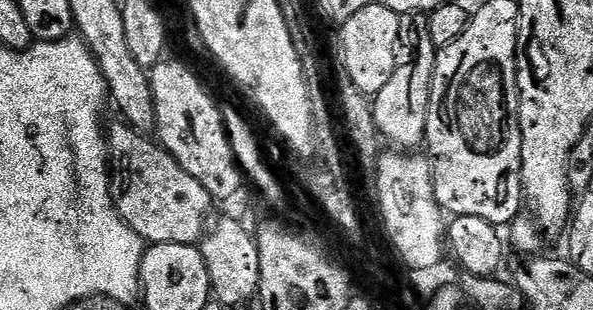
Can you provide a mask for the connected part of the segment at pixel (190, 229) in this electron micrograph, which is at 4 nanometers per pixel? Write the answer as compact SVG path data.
M117 121L117 124L108 128L110 191L117 212L124 223L134 229L146 244L191 244L196 246L206 234L207 219L211 205L213 205L213 198L207 193L207 189L199 184L199 181L187 173L182 166L179 166L173 155L148 139L150 139L148 136L136 132L123 121Z

